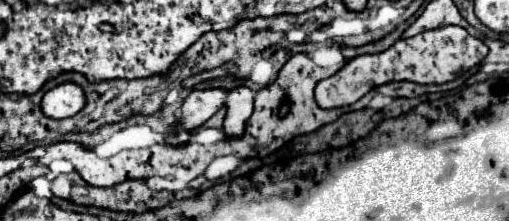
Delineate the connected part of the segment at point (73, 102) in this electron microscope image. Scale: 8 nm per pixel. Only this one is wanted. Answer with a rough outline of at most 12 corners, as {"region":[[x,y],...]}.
{"region":[[66,82],[44,94],[42,112],[68,118],[86,104],[84,90]]}

